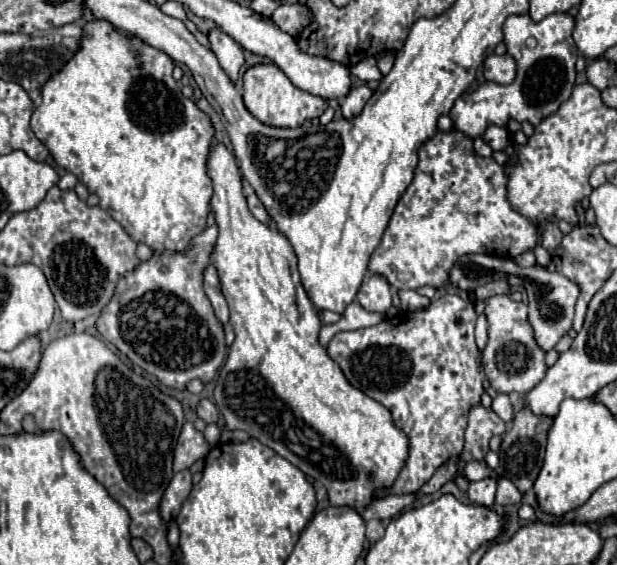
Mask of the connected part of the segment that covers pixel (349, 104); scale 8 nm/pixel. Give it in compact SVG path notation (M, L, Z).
M359 85L359 87L353 87L353 89L347 93L345 101L341 103L343 117L353 117L355 113L361 113L363 105L371 99L373 91L375 91L375 89L373 89L371 85Z

